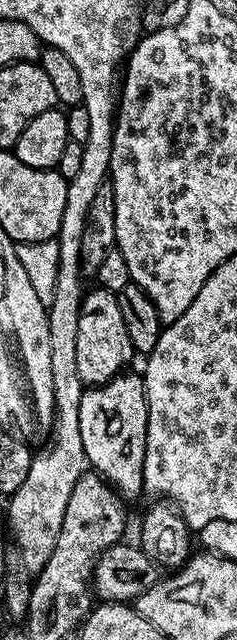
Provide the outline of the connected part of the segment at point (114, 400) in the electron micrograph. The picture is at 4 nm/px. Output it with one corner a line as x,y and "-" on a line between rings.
140,374
116,375
110,383
89,387
79,402
79,432
86,450
86,461
122,499
132,501
142,494
145,478
145,442
151,408
145,396
145,380

